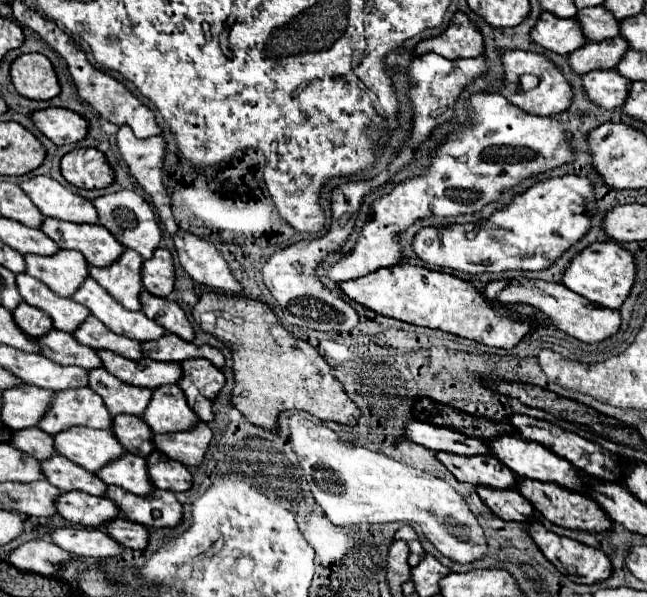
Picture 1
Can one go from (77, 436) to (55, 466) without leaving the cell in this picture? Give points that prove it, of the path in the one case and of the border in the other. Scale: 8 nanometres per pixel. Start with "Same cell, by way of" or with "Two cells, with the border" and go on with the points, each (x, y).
Two cells, with the border (57, 454), (63, 455), (64, 457), (70, 459), (72, 463), (77, 463), (80, 467), (83, 467), (88, 471), (96, 473)

